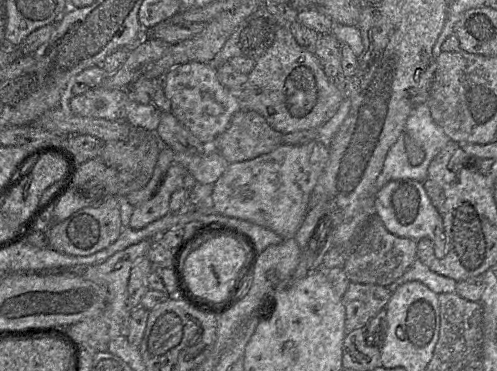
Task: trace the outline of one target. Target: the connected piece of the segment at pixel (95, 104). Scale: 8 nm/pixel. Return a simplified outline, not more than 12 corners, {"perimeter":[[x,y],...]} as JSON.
{"perimeter":[[101,86],[67,100],[81,117],[155,132],[161,112]]}

